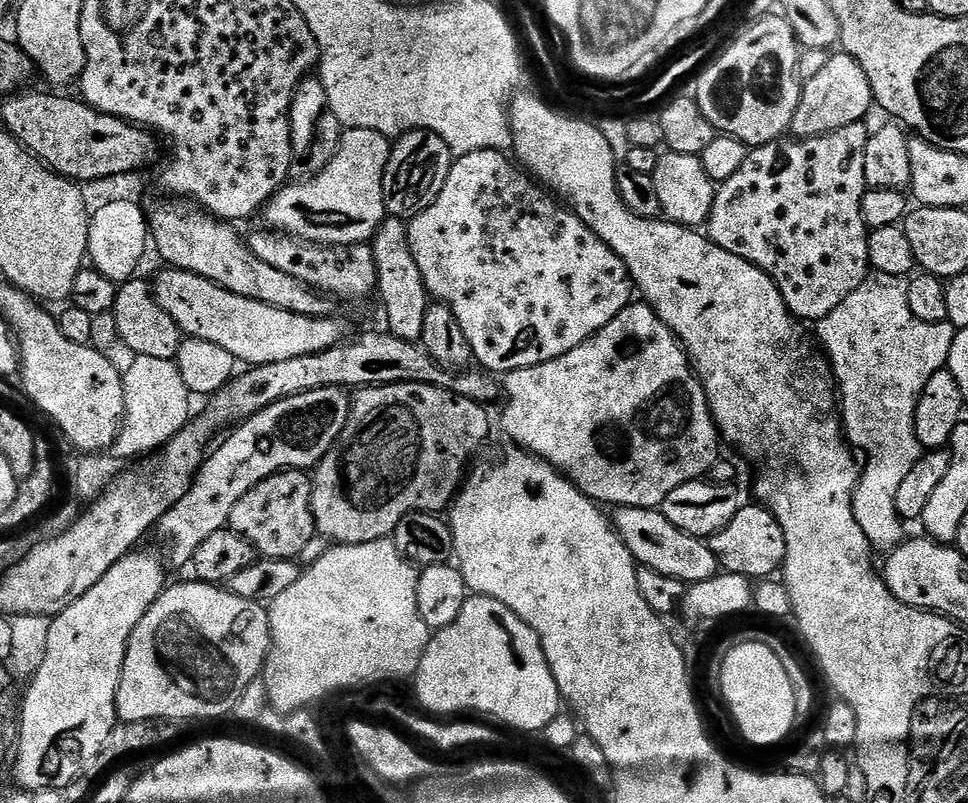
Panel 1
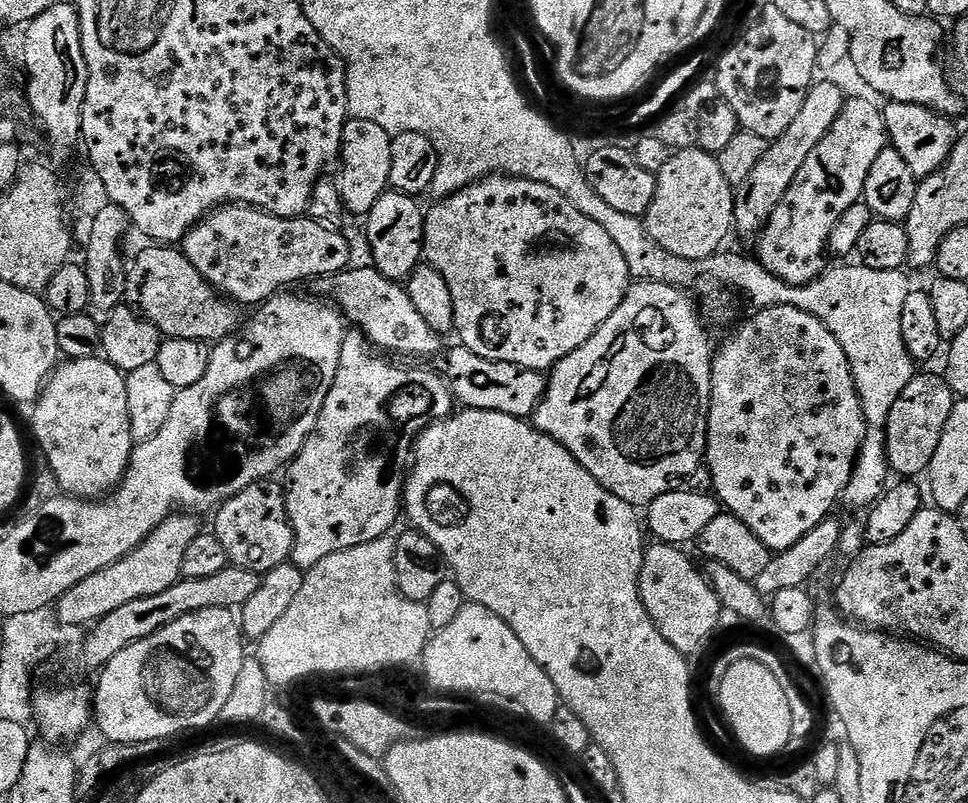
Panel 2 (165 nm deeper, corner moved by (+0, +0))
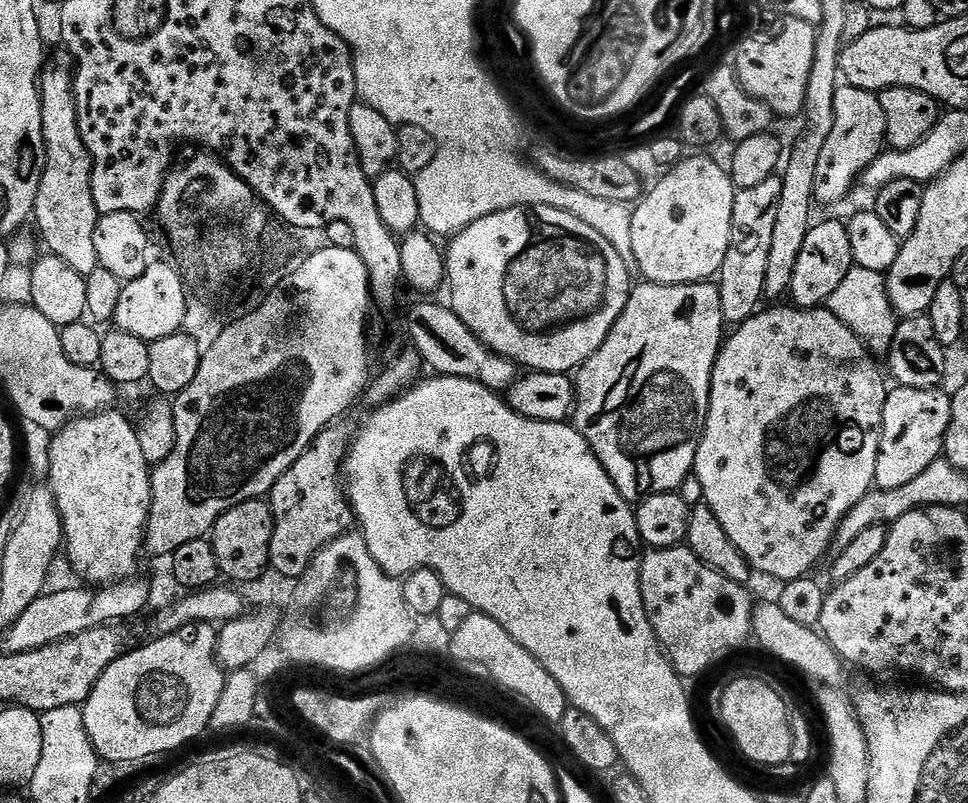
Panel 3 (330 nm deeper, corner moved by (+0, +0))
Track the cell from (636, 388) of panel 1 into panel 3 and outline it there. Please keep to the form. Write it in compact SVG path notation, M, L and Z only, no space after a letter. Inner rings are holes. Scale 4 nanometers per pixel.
M640 282L633 287L628 296L626 310L614 322L606 342L591 356L587 362L575 373L574 387L576 403L574 405L574 427L586 438L590 450L598 458L598 462L606 470L606 474L614 482L614 486L629 502L639 502L645 496L674 492L679 490L686 477L693 475L698 454L698 442L704 433L706 418L708 417L708 403L712 389L712 371L716 365L716 356L720 353L720 346L725 339L726 321L722 314L720 290L715 283L701 282L698 284L649 284Z

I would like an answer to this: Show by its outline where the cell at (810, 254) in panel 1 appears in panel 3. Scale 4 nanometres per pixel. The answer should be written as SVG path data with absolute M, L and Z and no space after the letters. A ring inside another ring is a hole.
M849 84L837 87L834 94L834 128L826 146L822 146L822 158L818 158L815 199L824 204L836 204L863 177L874 158L885 151L886 114L882 114L882 102L875 92L867 92Z

